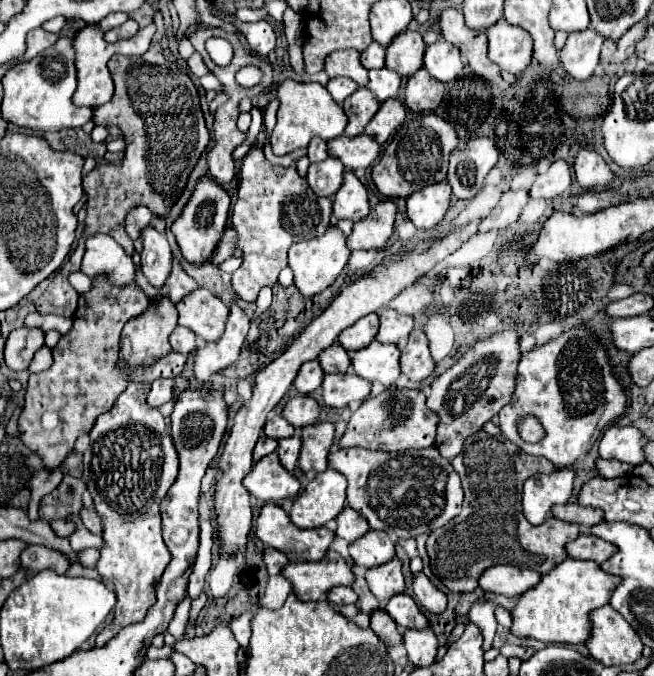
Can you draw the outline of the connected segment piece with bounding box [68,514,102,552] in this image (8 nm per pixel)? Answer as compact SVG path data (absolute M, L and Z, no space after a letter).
M78 514L68 516L68 520L76 524L74 534L70 534L70 538L68 538L68 542L70 542L70 546L72 546L74 552L80 552L82 548L90 548L90 546L102 548L102 538L96 536L96 534L92 534L92 532L88 532L88 530L82 526L82 520L80 520Z

